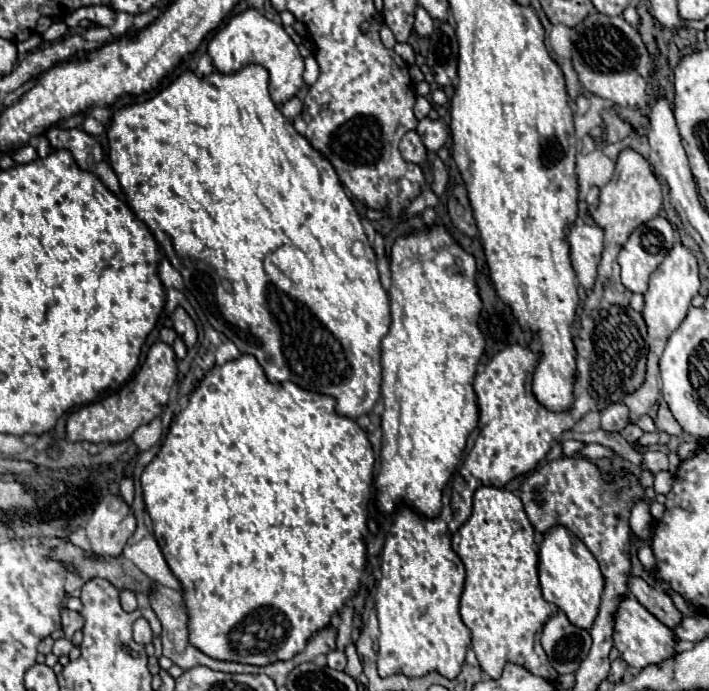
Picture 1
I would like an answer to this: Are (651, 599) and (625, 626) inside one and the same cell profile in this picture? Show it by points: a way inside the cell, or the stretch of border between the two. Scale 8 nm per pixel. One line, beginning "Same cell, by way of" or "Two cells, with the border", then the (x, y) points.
Two cells, with the border (633, 596), (656, 619), (659, 619), (659, 622), (674, 630)

